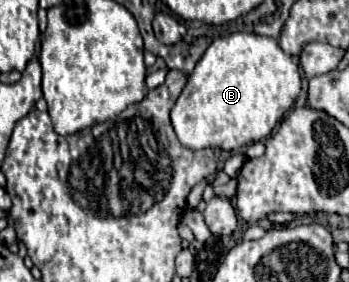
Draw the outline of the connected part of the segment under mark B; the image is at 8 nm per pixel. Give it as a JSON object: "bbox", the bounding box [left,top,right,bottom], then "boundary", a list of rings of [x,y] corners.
{"bbox":[171,33,301,151],"boundary":[[[231,33],[215,39],[197,67],[189,75],[189,81],[171,109],[171,123],[177,139],[189,149],[221,147],[223,151],[241,149],[247,143],[265,139],[281,117],[293,107],[301,93],[301,69],[299,63],[287,55],[275,37],[263,37],[255,33]]]}

